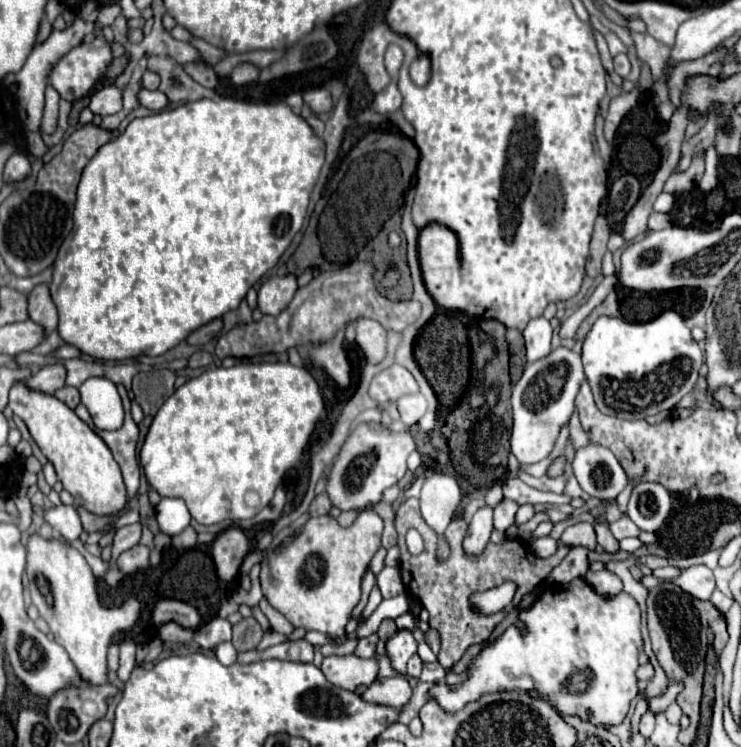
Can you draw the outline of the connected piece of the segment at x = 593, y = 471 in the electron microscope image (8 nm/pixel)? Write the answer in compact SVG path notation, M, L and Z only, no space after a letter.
M601 445L577 449L571 467L581 489L601 501L615 501L629 483L617 457Z

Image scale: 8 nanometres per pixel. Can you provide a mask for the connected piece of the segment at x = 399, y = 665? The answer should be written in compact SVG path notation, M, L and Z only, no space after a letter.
M397 631L389 641L387 641L387 655L391 659L391 665L397 671L405 671L405 665L411 655L417 653L417 641L409 631Z

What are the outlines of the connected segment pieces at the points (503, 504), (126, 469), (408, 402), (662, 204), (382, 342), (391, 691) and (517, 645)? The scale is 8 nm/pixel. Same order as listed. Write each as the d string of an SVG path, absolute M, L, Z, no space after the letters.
M511 499L499 501L499 505L495 507L495 517L493 517L495 529L507 531L507 529L515 523L515 513L517 513L517 509L519 509L519 505L517 505L515 501L511 501Z
M117 385L121 399L123 399L123 407L125 407L125 423L123 427L119 427L117 431L99 431L93 421L89 411L85 409L85 405L77 405L75 413L107 443L107 447L111 449L115 461L121 467L123 473L123 481L127 487L127 501L133 501L137 497L139 491L139 481L141 481L141 469L139 469L139 461L137 461L137 441L139 441L139 427L131 417L129 411L129 397L127 397L127 389L123 385Z
M421 393L415 395L405 395L399 401L399 413L401 413L401 421L411 427L415 425L427 411L427 399Z
M661 193L661 195L657 197L653 209L655 209L655 211L665 211L665 213L667 213L667 211L671 211L673 203L675 203L675 197L673 197L671 193Z
M359 319L357 321L357 341L355 341L365 359L373 365L381 363L387 355L387 331L373 319Z
M395 675L395 677L387 677L387 679L377 679L375 683L371 683L365 693L363 699L369 703L379 703L379 705L389 705L395 709L401 709L413 695L413 689L409 685L407 679Z
M577 577L567 585L553 585L545 589L527 609L521 611L519 621L525 625L525 633L521 633L517 625L507 627L503 635L485 643L483 649L471 659L465 671L467 677L461 683L435 683L429 689L427 699L437 701L445 713L457 713L467 703L475 703L489 693L537 691L553 711L561 715L577 715L581 721L603 729L619 725L627 717L629 705L639 693L635 671L639 667L637 657L643 645L639 631L641 615L631 595L621 591L615 597L603 597L595 593L585 579Z

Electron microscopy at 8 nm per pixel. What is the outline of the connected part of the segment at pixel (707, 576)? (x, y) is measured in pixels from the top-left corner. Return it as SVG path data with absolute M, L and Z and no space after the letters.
M693 565L689 569L685 569L679 577L673 579L675 585L679 585L685 593L697 597L697 599L709 599L713 589L715 589L715 579L713 579L713 571L705 565Z

